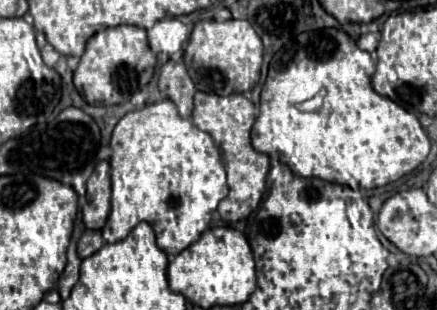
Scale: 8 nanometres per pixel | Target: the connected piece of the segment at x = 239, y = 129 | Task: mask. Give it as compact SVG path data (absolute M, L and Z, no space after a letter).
M196 92L194 96L194 112L192 120L194 124L208 132L212 140L216 142L224 168L228 174L228 196L218 204L218 212L222 220L236 222L242 218L248 218L250 212L254 212L264 196L266 190L266 174L270 170L270 160L266 154L260 154L250 144L250 128L254 124L254 104L242 96L242 94L230 94L230 96L216 96L206 92Z

